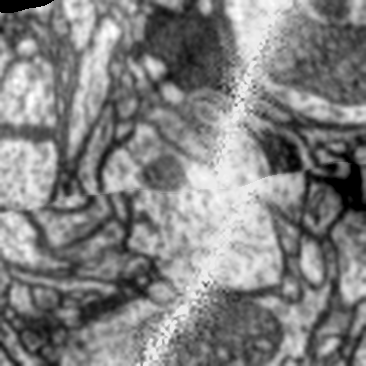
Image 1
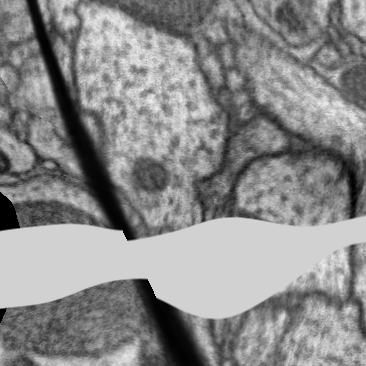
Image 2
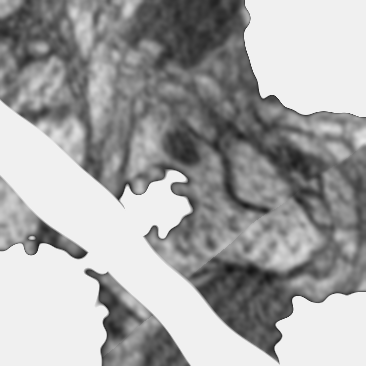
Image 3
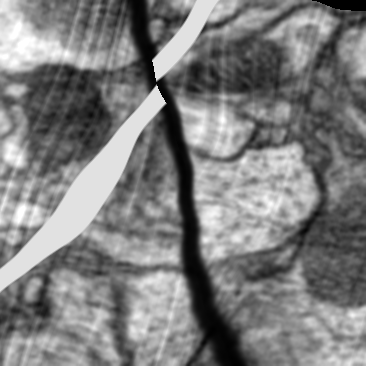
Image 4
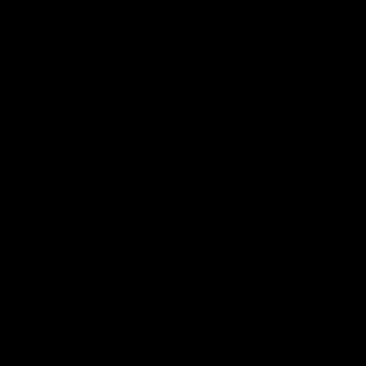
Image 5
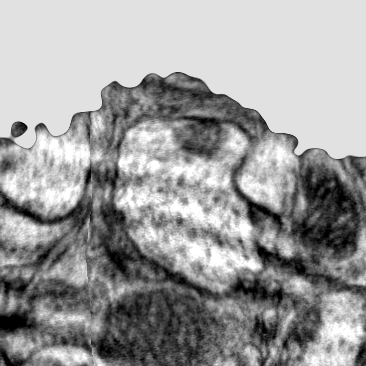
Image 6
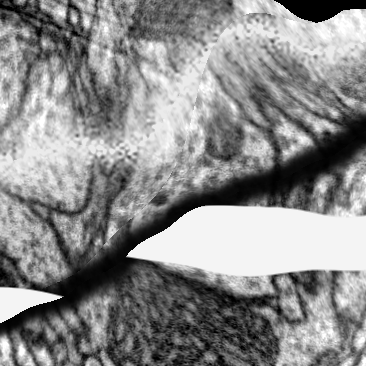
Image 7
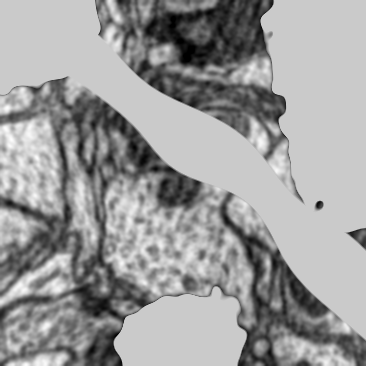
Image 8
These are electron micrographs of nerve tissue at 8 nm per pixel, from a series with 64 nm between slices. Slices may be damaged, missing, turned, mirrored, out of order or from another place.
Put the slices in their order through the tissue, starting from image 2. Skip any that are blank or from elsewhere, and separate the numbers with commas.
2, 7, 1, 3, 4, 6, 8

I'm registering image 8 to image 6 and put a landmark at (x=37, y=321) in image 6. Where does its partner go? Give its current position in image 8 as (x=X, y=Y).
(x=7, y=332)

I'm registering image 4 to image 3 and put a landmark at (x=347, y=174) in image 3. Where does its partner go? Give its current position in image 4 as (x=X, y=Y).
(x=244, y=85)

